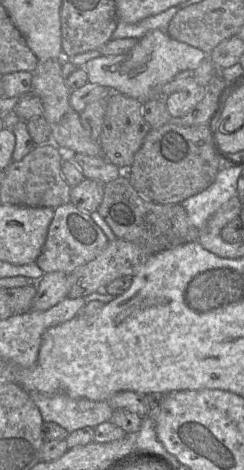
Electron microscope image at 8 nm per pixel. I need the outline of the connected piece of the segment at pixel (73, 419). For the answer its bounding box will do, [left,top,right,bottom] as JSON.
[30,392,114,433]

